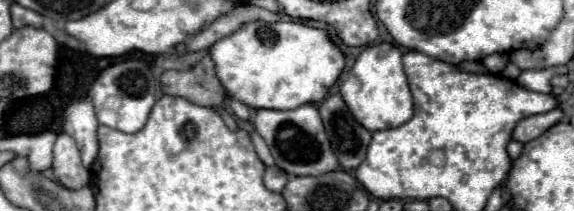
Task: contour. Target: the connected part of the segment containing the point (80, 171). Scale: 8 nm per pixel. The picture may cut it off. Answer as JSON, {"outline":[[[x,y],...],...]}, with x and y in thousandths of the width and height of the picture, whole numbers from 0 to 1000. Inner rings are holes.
{"outline":[[[105,635],[94,682],[91,806],[98,853],[125,900],[136,900],[157,853],[157,815],[139,768],[139,720],[132,711],[132,673],[125,673],[118,635]]]}

